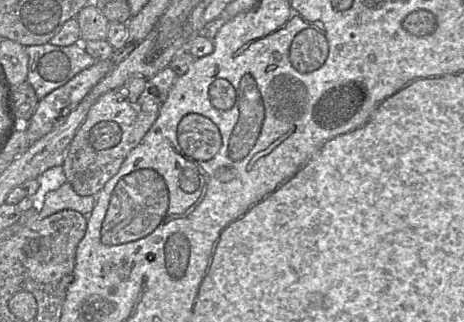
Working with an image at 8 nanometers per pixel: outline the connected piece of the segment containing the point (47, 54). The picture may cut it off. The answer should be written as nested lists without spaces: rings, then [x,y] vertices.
[[[81,42],[70,46],[51,43],[25,46],[28,54],[27,81],[38,100],[65,85],[75,75],[96,61],[85,51]]]

